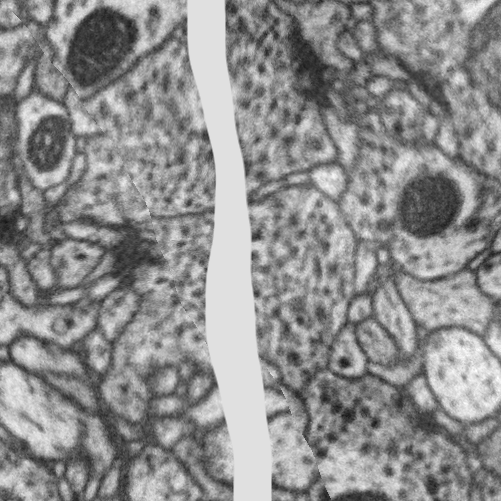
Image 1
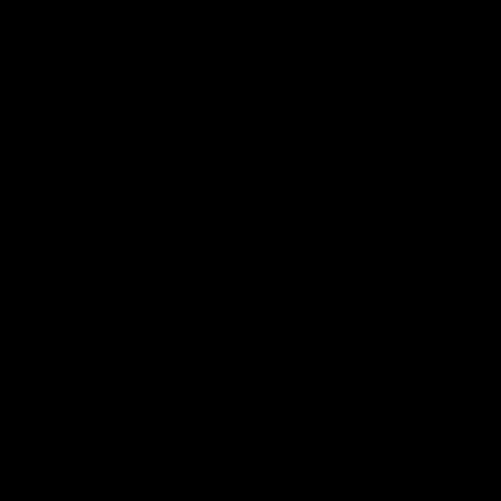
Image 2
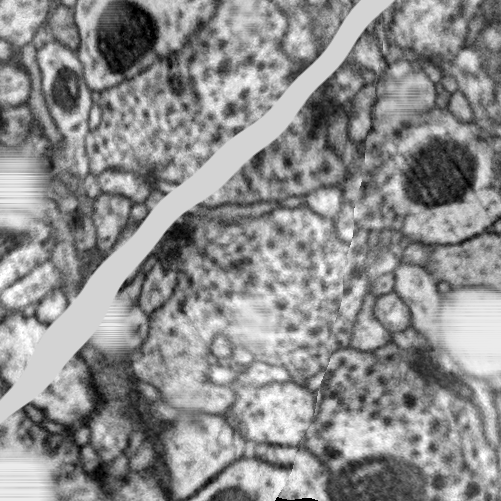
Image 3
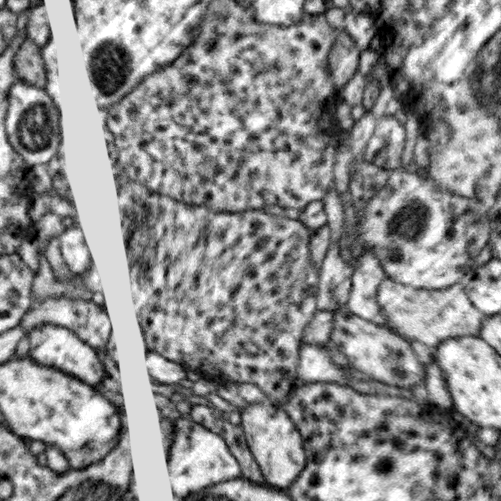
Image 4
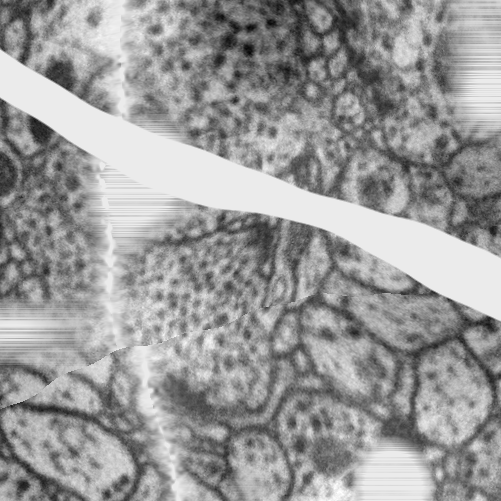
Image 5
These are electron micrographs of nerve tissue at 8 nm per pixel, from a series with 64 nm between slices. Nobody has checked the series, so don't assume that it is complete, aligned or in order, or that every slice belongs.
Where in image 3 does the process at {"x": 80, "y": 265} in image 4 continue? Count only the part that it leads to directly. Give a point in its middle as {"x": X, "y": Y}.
{"x": 111, "y": 213}

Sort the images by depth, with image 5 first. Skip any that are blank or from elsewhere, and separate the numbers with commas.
5, 4, 1, 3

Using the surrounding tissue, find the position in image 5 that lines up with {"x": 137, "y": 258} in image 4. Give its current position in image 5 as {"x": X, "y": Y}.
{"x": 87, "y": 301}

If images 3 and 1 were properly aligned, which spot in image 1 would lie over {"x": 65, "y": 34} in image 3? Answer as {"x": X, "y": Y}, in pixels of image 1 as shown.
{"x": 48, "y": 82}

